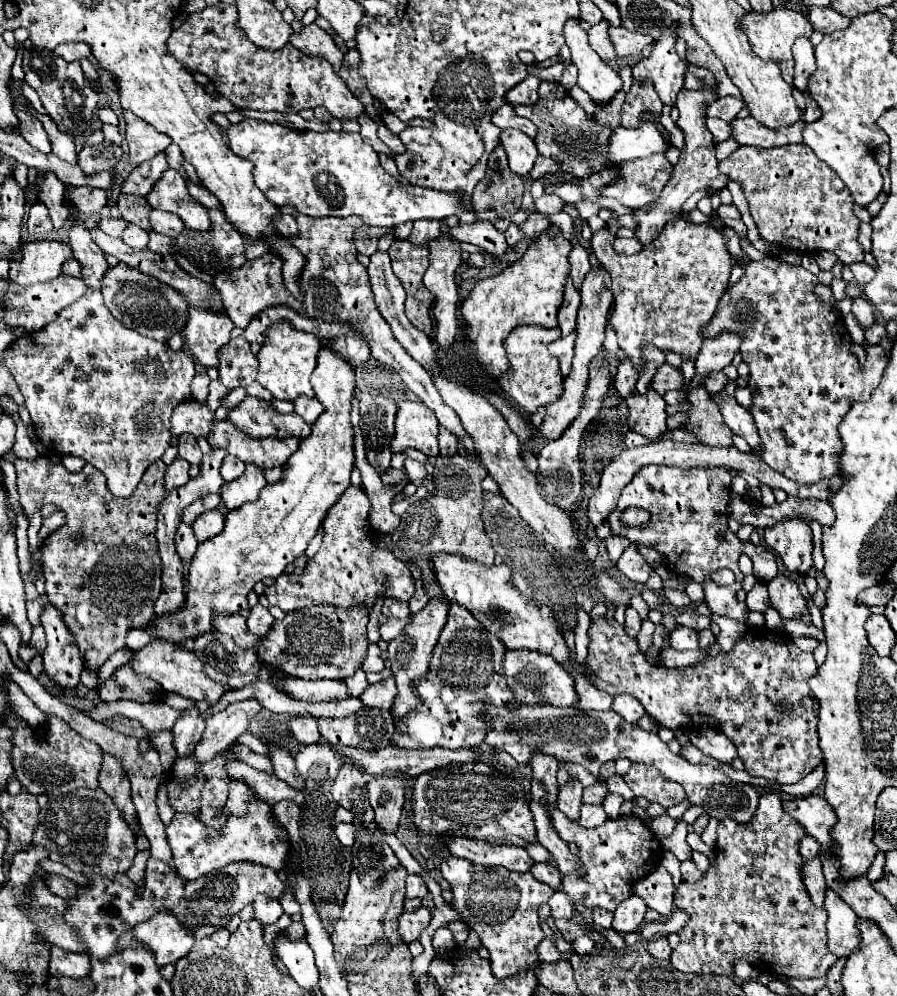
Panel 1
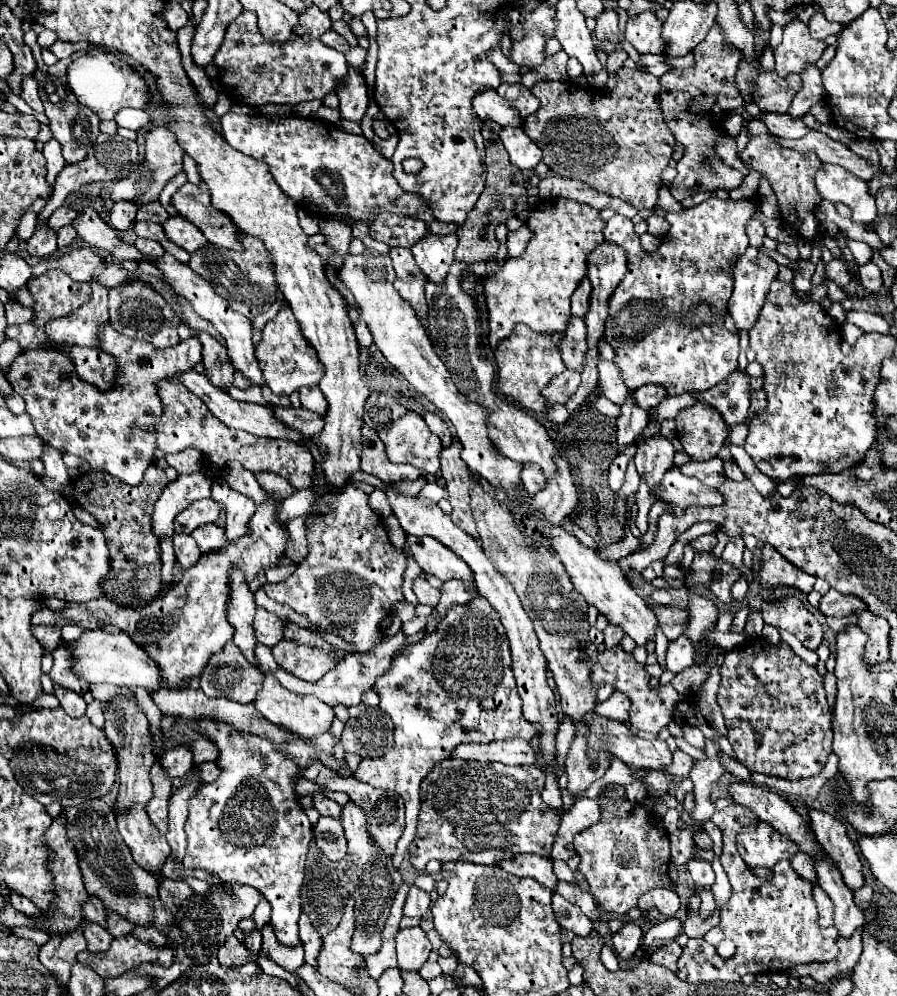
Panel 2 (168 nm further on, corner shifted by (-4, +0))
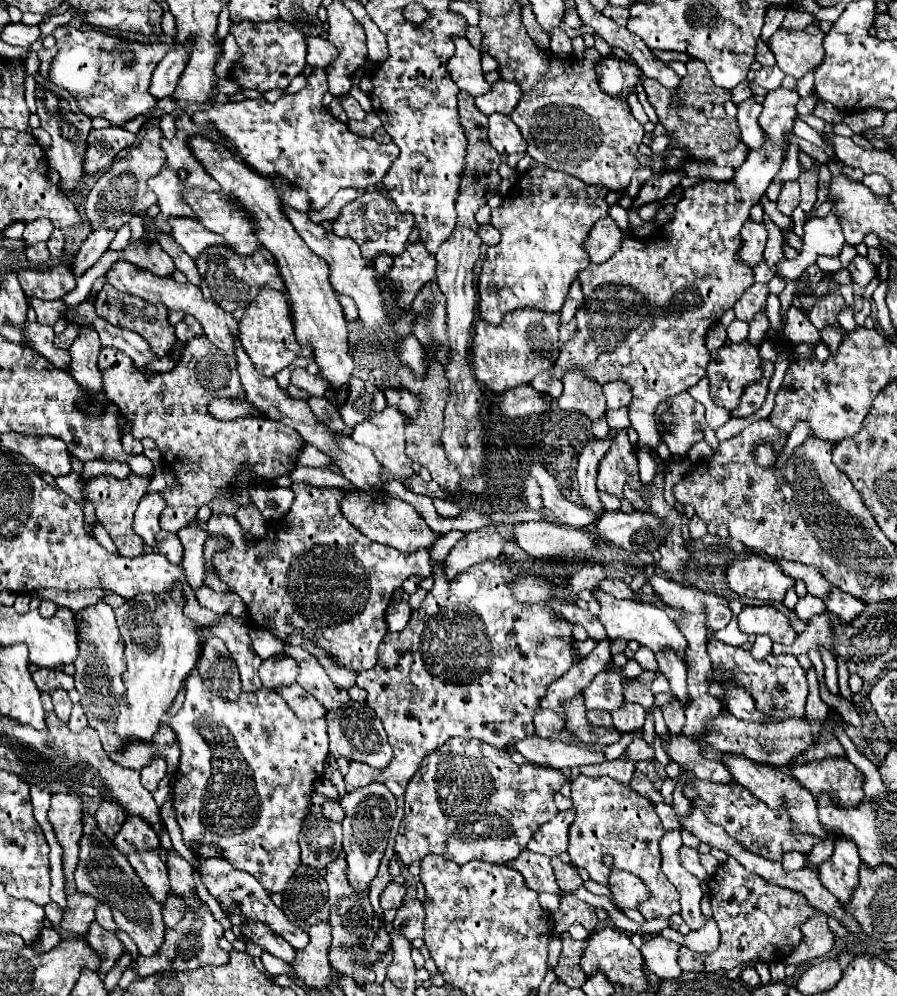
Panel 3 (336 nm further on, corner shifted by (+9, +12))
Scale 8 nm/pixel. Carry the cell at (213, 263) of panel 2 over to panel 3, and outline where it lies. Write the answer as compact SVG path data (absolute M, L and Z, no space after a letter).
M210 246L202 254L202 258L196 260L196 266L202 276L200 290L206 300L216 302L224 310L236 310L236 308L246 308L262 290L262 286L270 286L274 290L286 292L286 286L278 274L278 266L274 262L274 256L268 250L260 250L254 256L240 256L230 248L224 246Z

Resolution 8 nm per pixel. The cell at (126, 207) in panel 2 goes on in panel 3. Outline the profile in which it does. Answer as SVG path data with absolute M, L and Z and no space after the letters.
M100 228L96 232L92 232L86 242L82 244L82 248L78 250L74 264L72 264L72 274L74 278L82 276L94 262L98 262L98 258L106 252L108 244L112 242L112 238L116 236L116 232L108 230L108 228Z

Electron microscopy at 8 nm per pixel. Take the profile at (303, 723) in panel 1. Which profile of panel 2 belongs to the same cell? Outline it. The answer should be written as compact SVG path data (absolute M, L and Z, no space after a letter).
M265 676L265 684L257 694L255 708L269 722L273 722L273 724L277 724L277 726L281 726L285 730L291 730L293 734L299 734L303 738L313 738L313 736L319 736L319 734L327 732L331 722L333 722L333 718L335 718L331 706L323 704L315 696L299 696L299 694L293 694L293 692L285 690L273 676Z

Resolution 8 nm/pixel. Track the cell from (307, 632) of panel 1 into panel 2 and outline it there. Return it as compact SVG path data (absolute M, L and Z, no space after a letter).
M279 640L271 648L275 662L301 680L317 682L327 670L337 666L335 652L323 652L311 646L299 646L295 640Z

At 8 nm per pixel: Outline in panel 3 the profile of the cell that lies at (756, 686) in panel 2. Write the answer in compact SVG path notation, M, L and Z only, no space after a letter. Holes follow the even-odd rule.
M716 638L708 642L708 656L712 660L714 674L724 674L723 692L727 692L732 683L738 682L738 686L746 688L752 698L756 700L756 706L762 714L770 714L772 718L792 718L792 716L804 716L804 704L808 696L808 680L806 672L798 664L796 656L766 656L766 660L754 660L750 654L750 644L744 646L730 646ZM730 676L734 676L734 682L729 682ZM784 688L784 690L780 690Z

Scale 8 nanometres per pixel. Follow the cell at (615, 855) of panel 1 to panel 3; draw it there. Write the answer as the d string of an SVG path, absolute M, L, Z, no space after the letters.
M580 774L570 786L574 802L574 822L570 826L568 846L570 860L576 866L584 866L590 878L598 884L608 882L612 864L620 870L638 876L650 890L650 899L638 907L645 920L670 918L672 914L676 914L678 892L660 868L662 858L658 842L666 830L654 810L654 804L608 776L588 778Z

